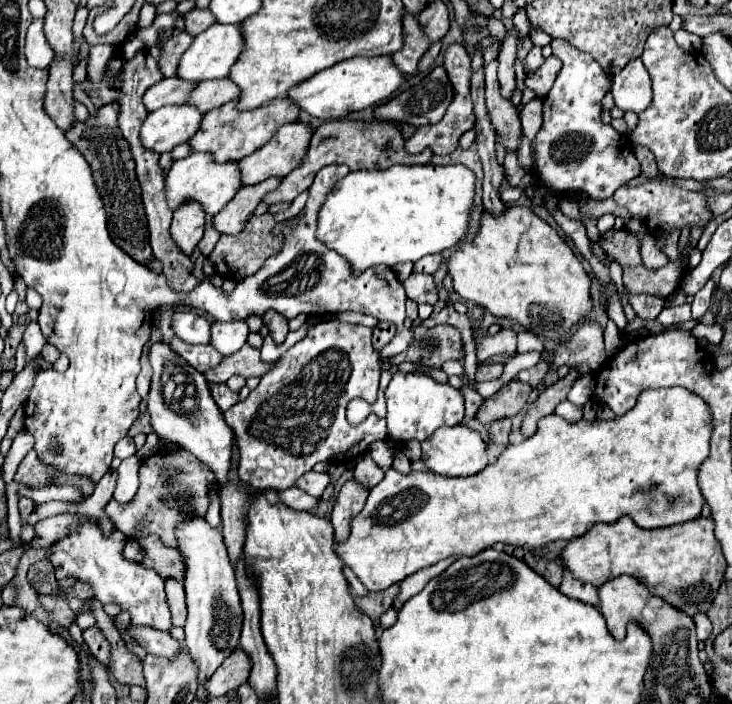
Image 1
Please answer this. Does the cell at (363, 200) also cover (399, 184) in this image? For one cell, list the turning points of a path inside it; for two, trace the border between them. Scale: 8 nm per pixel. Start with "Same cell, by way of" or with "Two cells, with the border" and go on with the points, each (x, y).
Same cell, by way of (382, 197)

